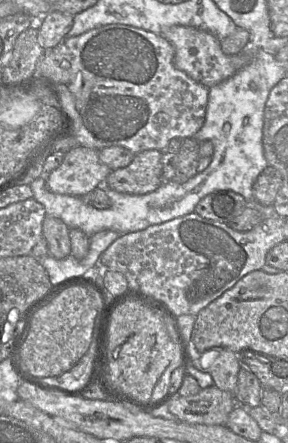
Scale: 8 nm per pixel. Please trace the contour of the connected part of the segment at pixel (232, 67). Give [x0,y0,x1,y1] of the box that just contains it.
[162,25,254,88]

